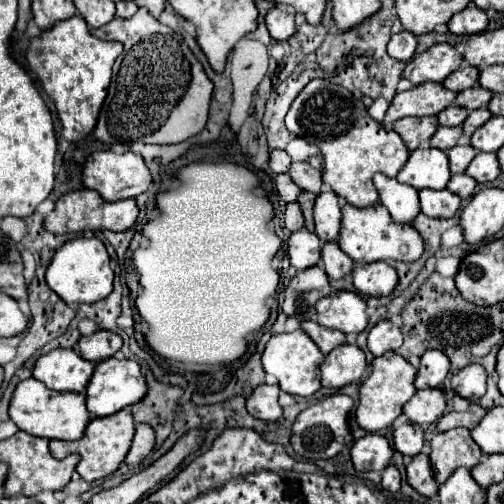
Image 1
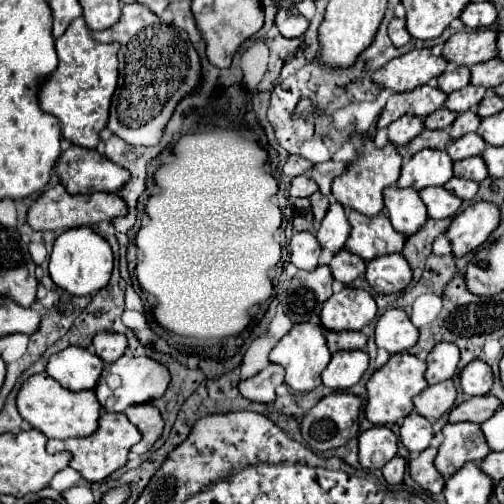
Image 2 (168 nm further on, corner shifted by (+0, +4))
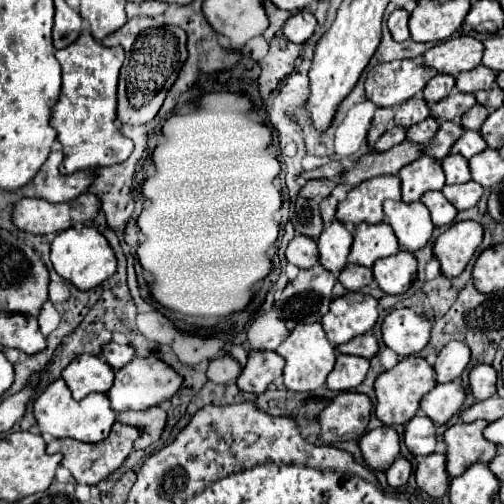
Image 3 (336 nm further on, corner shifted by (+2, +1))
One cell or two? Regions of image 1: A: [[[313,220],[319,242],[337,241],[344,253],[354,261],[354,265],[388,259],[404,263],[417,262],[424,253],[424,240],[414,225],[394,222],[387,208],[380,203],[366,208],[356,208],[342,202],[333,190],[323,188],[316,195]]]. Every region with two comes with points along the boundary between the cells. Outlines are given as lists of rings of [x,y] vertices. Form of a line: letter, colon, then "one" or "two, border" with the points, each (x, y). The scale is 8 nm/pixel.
A: two, border (342, 202), (340, 205), (340, 226), (337, 240)

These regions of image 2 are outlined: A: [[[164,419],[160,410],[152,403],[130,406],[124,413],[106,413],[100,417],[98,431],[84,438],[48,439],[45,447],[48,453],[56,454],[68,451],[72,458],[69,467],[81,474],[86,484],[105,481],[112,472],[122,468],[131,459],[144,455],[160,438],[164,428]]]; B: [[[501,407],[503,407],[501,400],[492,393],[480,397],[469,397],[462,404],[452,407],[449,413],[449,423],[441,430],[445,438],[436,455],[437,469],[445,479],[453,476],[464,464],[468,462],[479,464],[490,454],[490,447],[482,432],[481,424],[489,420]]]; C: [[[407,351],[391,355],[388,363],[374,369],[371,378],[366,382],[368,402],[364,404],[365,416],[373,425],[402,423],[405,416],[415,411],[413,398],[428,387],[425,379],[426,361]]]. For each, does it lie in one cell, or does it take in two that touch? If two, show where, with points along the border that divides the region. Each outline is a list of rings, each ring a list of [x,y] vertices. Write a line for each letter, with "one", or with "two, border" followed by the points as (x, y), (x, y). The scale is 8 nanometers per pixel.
A: two, border (122, 413), (140, 432), (139, 440), (130, 449), (131, 453)
B: two, border (449, 423), (455, 421), (474, 421), (480, 424)
C: one

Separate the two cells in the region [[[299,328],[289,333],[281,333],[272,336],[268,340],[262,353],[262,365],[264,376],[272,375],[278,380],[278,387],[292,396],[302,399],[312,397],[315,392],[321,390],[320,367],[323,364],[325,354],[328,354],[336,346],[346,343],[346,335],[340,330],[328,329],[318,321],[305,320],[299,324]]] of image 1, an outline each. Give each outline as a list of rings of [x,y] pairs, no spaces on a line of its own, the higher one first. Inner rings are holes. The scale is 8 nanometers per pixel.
[[[305,320],[299,326],[304,329],[308,336],[311,336],[323,354],[328,354],[336,346],[346,343],[347,334],[340,332],[340,330],[325,328],[318,321]]]
[[[299,327],[289,333],[281,333],[272,336],[265,345],[262,353],[262,365],[264,376],[272,375],[278,380],[278,387],[292,396],[302,399],[312,397],[315,392],[321,390],[320,367],[323,364],[325,354],[318,349],[311,336]]]

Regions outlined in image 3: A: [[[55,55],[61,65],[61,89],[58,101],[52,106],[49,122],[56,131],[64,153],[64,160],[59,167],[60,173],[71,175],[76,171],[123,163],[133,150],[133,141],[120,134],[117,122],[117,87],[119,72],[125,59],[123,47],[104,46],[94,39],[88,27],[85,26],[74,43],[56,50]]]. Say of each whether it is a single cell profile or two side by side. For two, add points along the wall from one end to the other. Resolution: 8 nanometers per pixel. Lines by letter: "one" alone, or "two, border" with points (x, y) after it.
A: one

